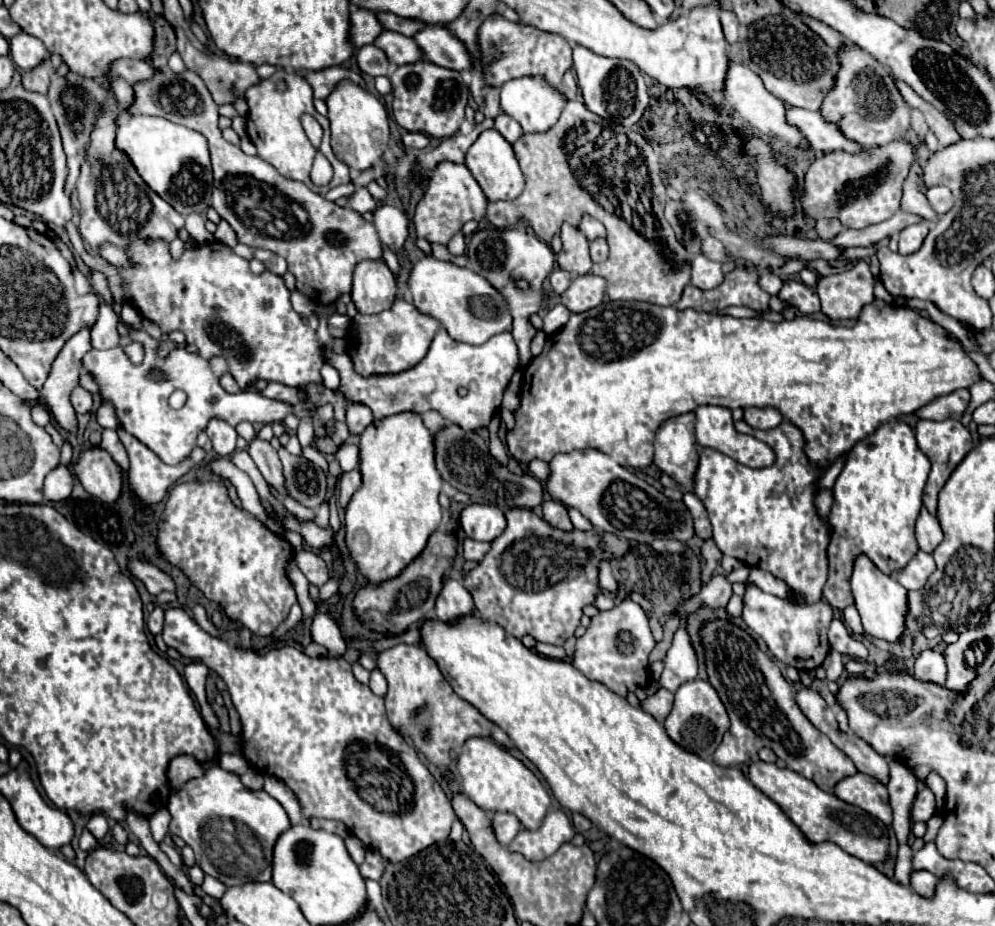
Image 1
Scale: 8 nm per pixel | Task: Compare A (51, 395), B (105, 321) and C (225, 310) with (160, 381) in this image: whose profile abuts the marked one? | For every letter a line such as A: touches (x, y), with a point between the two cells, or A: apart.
A: touches (82, 359)
B: touches (108, 348)
C: touches (202, 357)

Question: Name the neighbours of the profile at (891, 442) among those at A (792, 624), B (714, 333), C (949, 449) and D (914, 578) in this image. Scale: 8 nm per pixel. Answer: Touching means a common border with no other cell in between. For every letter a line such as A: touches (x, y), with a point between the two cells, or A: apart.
A: touches (829, 604)
B: touches (870, 434)
C: touches (929, 464)
D: touches (906, 563)

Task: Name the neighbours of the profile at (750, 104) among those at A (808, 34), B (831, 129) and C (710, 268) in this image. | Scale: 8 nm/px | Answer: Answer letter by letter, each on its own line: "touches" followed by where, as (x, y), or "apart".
A: touches (762, 83)
B: touches (795, 127)
C: apart

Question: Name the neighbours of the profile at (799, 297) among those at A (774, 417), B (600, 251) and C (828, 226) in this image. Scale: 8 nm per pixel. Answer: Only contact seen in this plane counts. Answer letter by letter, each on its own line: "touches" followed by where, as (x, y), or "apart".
A: apart
B: apart
C: apart

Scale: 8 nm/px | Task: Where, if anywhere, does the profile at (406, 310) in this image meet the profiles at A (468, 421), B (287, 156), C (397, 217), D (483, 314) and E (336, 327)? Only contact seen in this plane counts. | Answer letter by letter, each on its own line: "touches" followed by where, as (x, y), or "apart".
A: touches (391, 372)
B: apart
C: apart
D: touches (424, 313)
E: touches (348, 329)

